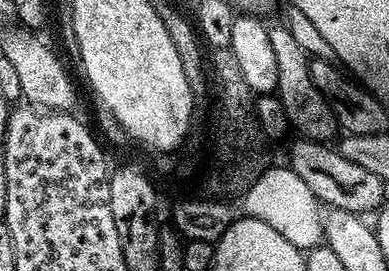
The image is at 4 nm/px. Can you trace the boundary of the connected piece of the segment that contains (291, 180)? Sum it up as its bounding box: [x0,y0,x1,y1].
[242,167,324,250]

